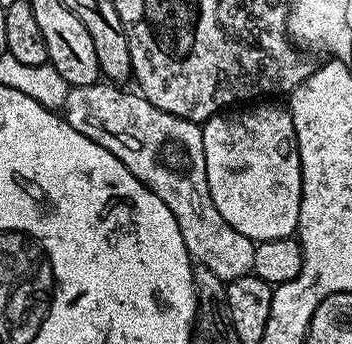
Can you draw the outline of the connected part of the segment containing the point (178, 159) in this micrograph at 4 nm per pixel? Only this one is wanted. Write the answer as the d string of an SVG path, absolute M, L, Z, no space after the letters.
M98 82L91 86L70 88L63 115L79 134L99 142L103 150L111 150L139 182L148 186L175 214L183 242L190 257L197 264L205 264L211 274L223 281L231 281L252 273L255 258L254 241L225 221L215 210L215 202L207 186L207 166L203 154L202 125L175 118L151 106L147 98L136 91L124 92L124 87L112 82Z

